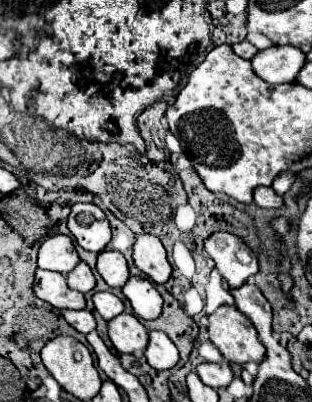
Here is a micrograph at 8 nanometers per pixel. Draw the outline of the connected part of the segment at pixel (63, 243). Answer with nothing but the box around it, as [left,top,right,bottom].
[38,234,80,274]

